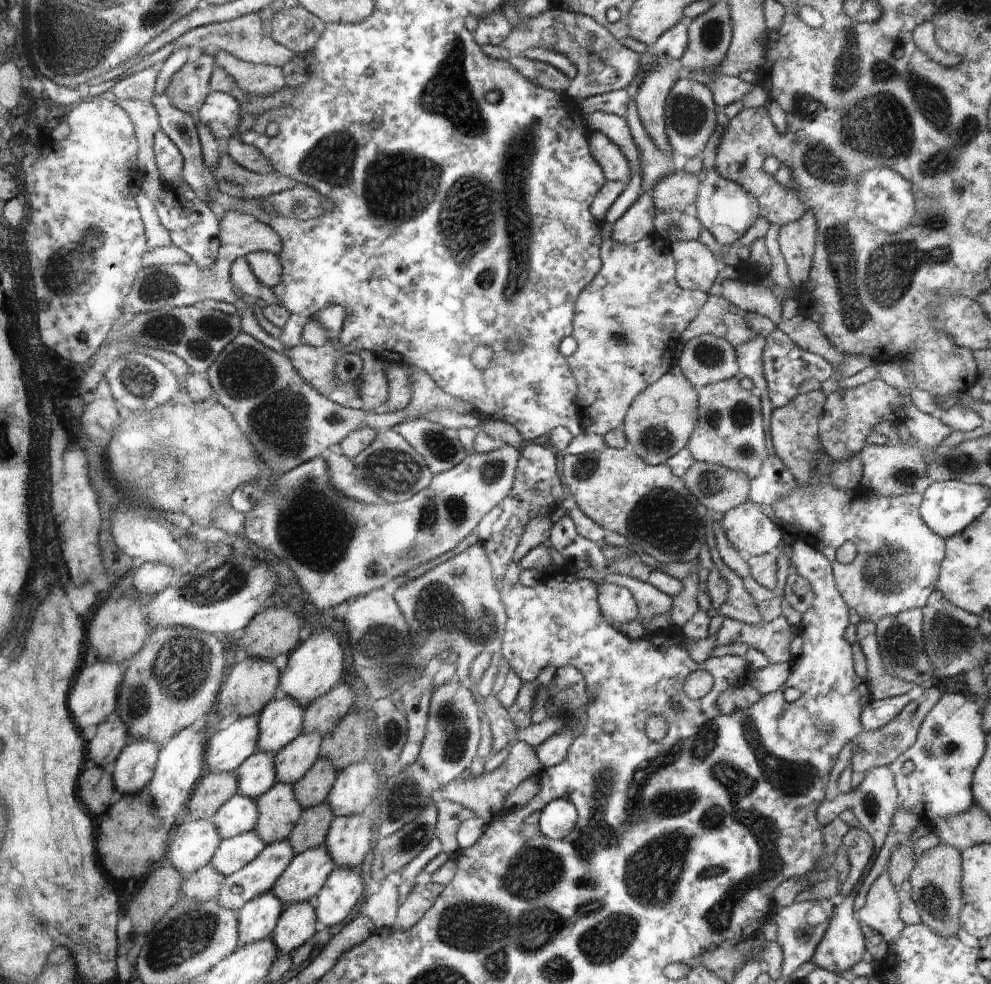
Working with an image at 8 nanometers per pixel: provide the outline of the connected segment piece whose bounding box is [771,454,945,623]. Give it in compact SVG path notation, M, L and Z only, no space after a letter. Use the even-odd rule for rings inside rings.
M824 454L819 459L819 462L816 463L816 468L819 470L821 476L819 477L819 488L815 489L814 493L809 490L810 486L800 487L796 484L795 489L785 499L780 499L771 506L774 509L774 514L780 517L780 520L788 522L788 524L798 524L799 528L796 532L794 532L794 534L796 534L796 536L794 536L794 540L802 539L806 541L812 548L816 549L820 554L823 554L831 562L831 567L834 570L835 585L838 587L840 594L843 595L844 602L847 602L847 606L854 608L861 619L868 619L877 623L884 617L892 615L896 616L896 614L910 609L923 609L927 605L927 601L930 600L931 594L936 589L941 562L945 555L945 539L939 534L936 534L935 531L933 531L931 527L923 521L923 517L919 513L919 506L923 502L923 495L910 493L897 497L886 497L875 493L873 490L868 490L870 494L863 496L862 489L859 489L854 493L844 492L844 490L836 488L831 482L831 462L832 459L828 455ZM844 542L853 542L856 544L856 557L848 564L842 564L836 560L836 549L840 548Z

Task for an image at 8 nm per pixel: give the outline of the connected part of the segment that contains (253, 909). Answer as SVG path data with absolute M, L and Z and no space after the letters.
M270 891L247 902L238 914L240 944L251 945L270 939L276 920L283 914L282 907L283 903Z

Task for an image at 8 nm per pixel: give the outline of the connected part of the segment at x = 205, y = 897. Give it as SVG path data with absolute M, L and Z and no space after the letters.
M210 864L186 877L183 884L183 895L189 899L204 902L218 899L227 878L228 876Z

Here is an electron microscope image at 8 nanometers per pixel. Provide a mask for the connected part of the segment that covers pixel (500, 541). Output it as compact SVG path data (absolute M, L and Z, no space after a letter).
M530 442L525 443L520 452L522 456L517 462L510 494L490 510L477 526L479 542L487 551L496 580L502 580L506 576L513 552L528 522L536 517L549 516L552 510L556 510L564 494L558 466L556 466L558 454L551 446L546 447Z

